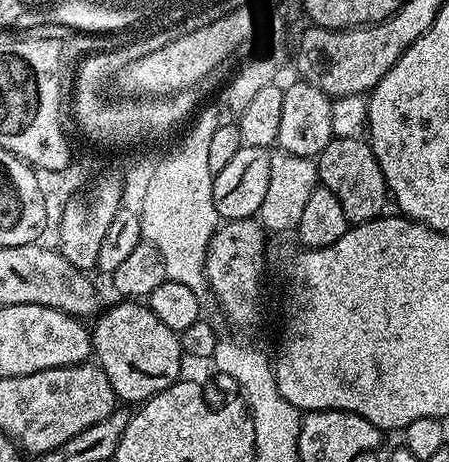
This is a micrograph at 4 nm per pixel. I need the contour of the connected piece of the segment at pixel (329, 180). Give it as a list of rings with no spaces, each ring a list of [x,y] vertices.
[[[334,138],[316,156],[317,177],[320,186],[331,189],[343,205],[343,213],[349,218],[350,224],[366,223],[378,218],[386,210],[387,188],[383,169],[379,169],[379,161],[375,161],[375,153],[369,148],[364,138],[339,139]]]

